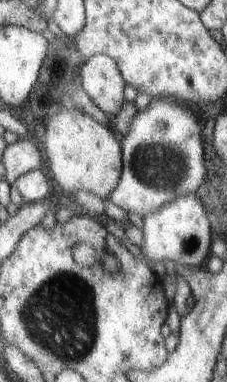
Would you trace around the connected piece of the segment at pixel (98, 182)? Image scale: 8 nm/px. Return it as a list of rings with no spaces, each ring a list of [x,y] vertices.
[[[60,109],[46,121],[46,153],[50,161],[51,176],[66,194],[87,190],[105,199],[123,181],[124,149],[113,127],[99,123],[83,109]]]

